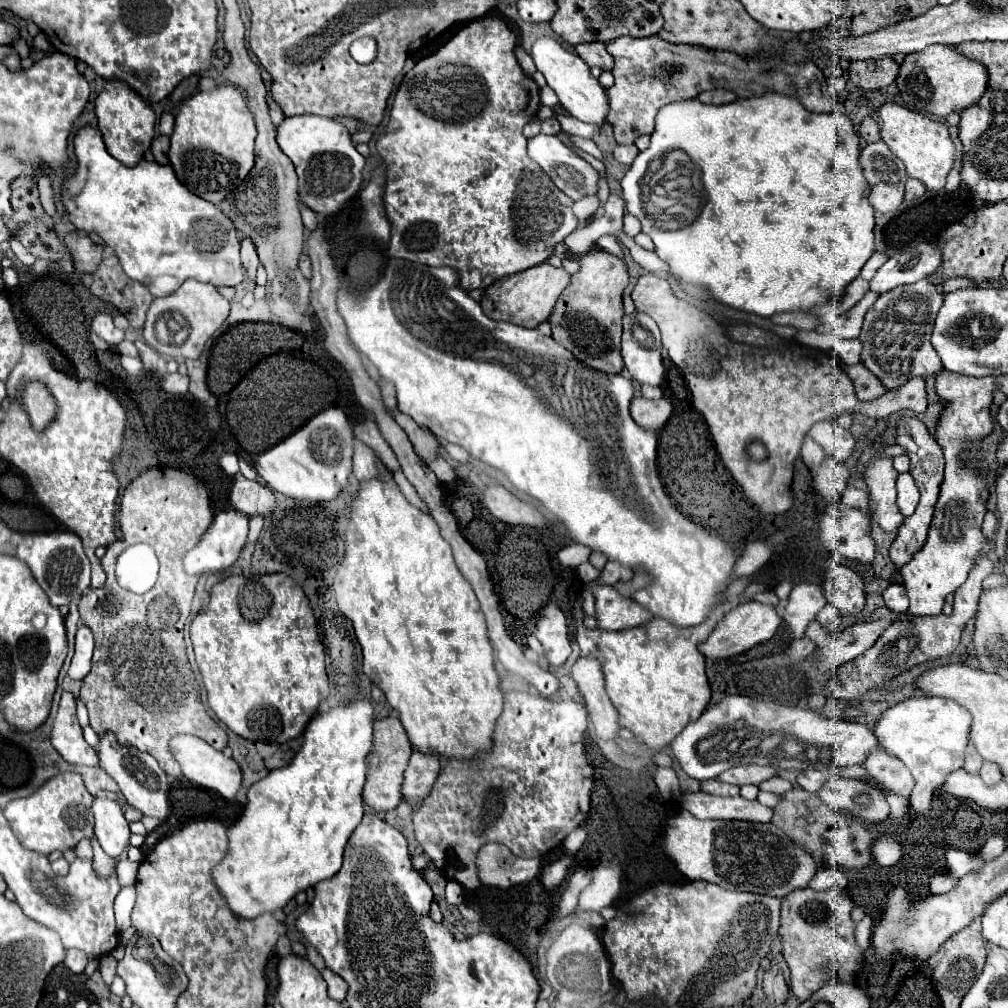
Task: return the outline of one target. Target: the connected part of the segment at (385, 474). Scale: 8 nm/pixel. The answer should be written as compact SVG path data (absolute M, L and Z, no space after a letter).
M378 460L378 478L372 480L364 480L360 482L360 488L352 500L352 510L350 510L350 520L344 532L344 544L346 544L346 552L344 552L344 560L338 566L332 590L338 602L340 612L352 620L354 624L354 632L356 638L362 646L362 656L364 656L364 674L380 686L380 690L384 690L388 704L400 712L400 720L402 726L406 728L406 734L412 742L412 746L416 746L422 752L438 752L440 756L456 756L456 758L474 758L476 752L480 750L490 750L490 736L496 724L496 718L500 716L500 706L502 706L502 692L498 688L498 674L494 670L494 648L486 636L486 622L484 622L484 614L480 610L480 604L476 600L476 594L470 586L470 582L458 572L454 558L452 558L452 548L450 544L442 538L440 528L436 524L436 520L430 514L424 514L422 510L418 510L416 506L412 506L404 494L400 492L400 488L394 482L392 472Z

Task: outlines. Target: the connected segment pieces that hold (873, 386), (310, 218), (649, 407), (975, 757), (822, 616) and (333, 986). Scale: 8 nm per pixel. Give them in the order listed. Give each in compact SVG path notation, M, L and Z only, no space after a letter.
M862 364L846 366L846 372L848 372L850 380L854 382L856 396L858 396L860 400L872 402L872 400L878 400L880 396L884 396L884 394L888 392L886 386L880 382L880 378L876 378L874 374L870 374L870 370L864 368Z
M300 204L300 212L302 212L302 222L304 222L304 226L306 226L308 230L314 230L314 228L318 226L318 222L320 222L320 216L318 216L314 210L308 210L308 206L304 206L304 204Z
M634 398L630 404L630 414L636 424L652 430L664 428L672 414L672 404L668 398L660 400L648 400L648 398Z
M970 744L968 748L966 748L966 760L964 760L964 770L968 770L970 774L978 774L978 770L980 770L980 766L982 766L982 756L978 754L978 750Z
M828 602L828 604L818 612L816 620L818 620L824 628L828 628L828 630L836 630L838 624L840 624L840 614L838 614L838 610Z
M328 968L322 972L322 976L324 976L326 984L328 984L328 996L330 996L332 1000L342 1002L342 1000L346 998L348 984L346 984L338 974L332 974L332 970L328 970Z

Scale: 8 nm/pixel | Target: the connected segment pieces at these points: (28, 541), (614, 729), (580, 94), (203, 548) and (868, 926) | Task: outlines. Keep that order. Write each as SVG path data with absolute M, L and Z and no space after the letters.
M72 532L26 534L18 544L16 556L30 566L36 582L44 588L54 606L62 606L72 598L82 596L90 586L90 562L84 554L82 540Z
M578 658L572 668L572 676L586 700L586 708L596 734L606 742L616 742L620 732L618 710L606 696L600 664L594 658Z
M542 36L532 44L530 56L536 64L536 68L544 74L548 86L556 92L560 104L578 120L582 122L592 122L598 126L604 126L606 122L606 110L608 110L608 100L606 100L606 90L600 86L596 78L592 78L590 68L586 66L584 60L580 60L574 52L568 52L566 48L560 46L558 40Z
M236 510L220 512L214 518L214 522L210 524L210 528L206 530L206 534L202 536L202 540L190 552L184 554L184 560L182 560L184 572L190 574L190 576L200 578L202 574L214 574L214 572L220 572L224 568L228 568L230 564L236 562L240 550L244 548L246 534L248 534L248 516L244 516Z
M864 916L864 920L860 920L858 926L856 926L856 940L864 950L868 948L870 938L872 938L872 926L874 926L872 916Z

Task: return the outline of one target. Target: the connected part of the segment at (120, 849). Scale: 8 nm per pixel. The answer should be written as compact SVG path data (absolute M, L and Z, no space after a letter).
M96 798L92 804L94 812L94 834L102 846L102 850L112 856L120 858L128 850L128 822L124 818L124 812L116 800L110 798Z

